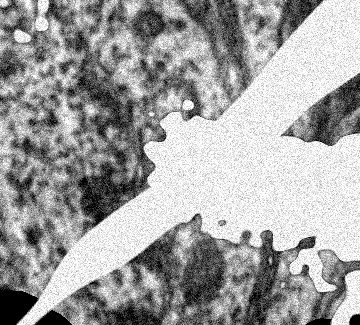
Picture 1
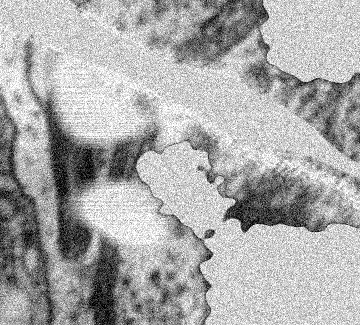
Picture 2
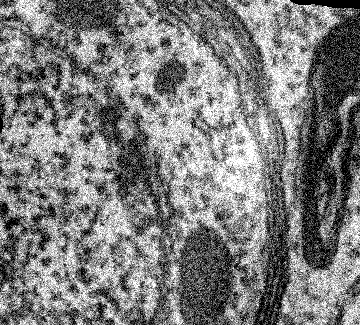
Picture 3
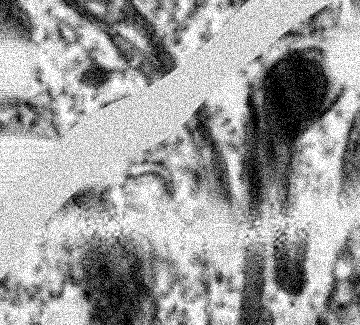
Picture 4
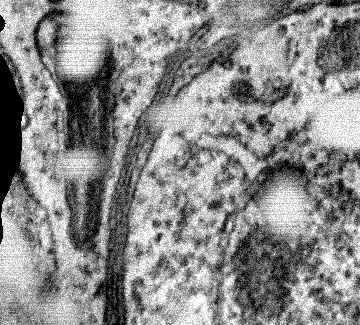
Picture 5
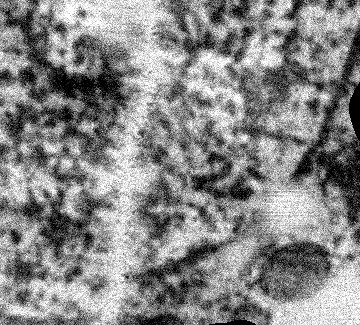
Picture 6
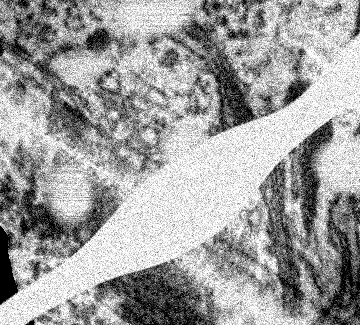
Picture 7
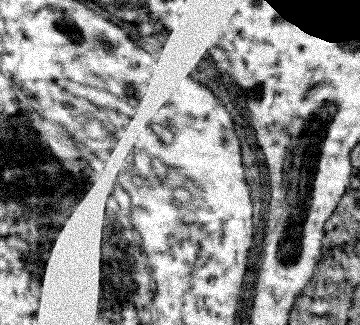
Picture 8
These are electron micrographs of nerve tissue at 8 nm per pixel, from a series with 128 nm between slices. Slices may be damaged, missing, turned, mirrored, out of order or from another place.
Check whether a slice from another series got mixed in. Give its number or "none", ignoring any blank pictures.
6

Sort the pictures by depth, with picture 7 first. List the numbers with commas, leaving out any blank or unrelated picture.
7, 8, 2, 5, 4, 1, 3

